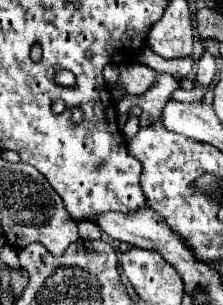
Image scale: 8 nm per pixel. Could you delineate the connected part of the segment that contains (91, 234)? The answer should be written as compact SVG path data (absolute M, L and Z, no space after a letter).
M79 220L79 236L83 240L101 240L101 230L95 222L89 222L89 220Z

